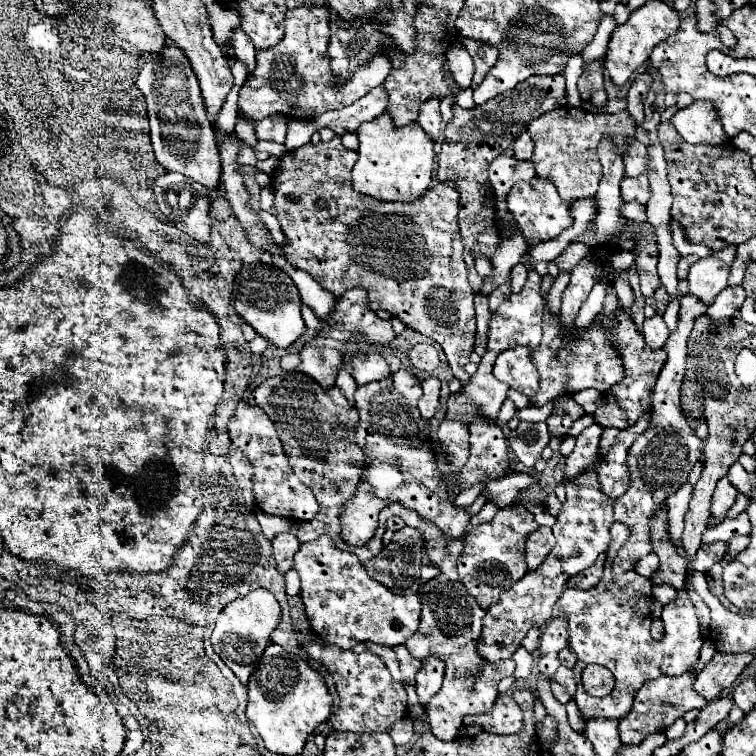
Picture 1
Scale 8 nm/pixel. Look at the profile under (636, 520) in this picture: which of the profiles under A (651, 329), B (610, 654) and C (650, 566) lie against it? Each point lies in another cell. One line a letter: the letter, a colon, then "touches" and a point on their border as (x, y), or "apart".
A: touches (666, 340)
B: touches (619, 549)
C: touches (640, 558)

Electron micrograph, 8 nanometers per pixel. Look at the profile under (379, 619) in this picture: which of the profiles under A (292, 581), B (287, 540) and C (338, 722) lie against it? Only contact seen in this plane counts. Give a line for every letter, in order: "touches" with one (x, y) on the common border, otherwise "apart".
A: touches (298, 578)
B: touches (294, 554)
C: touches (335, 644)

